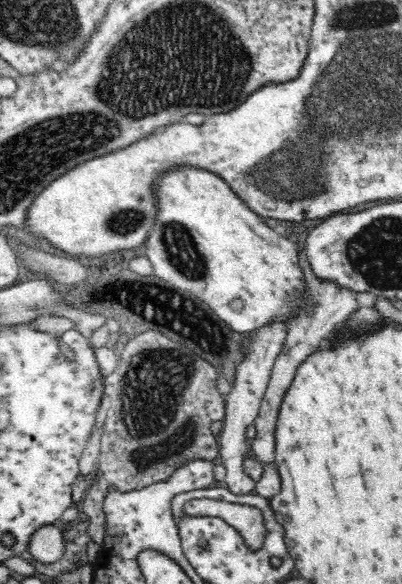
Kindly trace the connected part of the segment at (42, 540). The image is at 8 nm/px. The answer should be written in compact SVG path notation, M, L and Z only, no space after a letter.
M57 523L40 527L36 535L32 537L28 551L42 563L52 563L58 560L64 551L62 532L63 527Z

